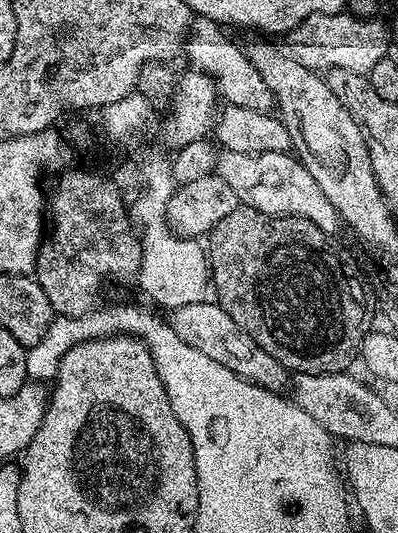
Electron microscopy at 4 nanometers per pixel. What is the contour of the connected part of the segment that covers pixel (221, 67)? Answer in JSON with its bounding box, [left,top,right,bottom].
[182,18,274,112]

